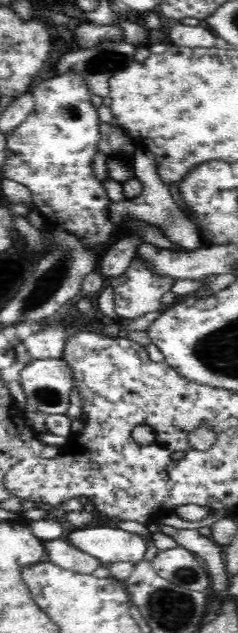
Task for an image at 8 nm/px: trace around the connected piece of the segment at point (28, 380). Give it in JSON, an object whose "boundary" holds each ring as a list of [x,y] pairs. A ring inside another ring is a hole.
{"boundary":[[[38,357],[21,370],[21,388],[32,411],[44,414],[68,413],[74,387],[73,371],[60,358]]]}

